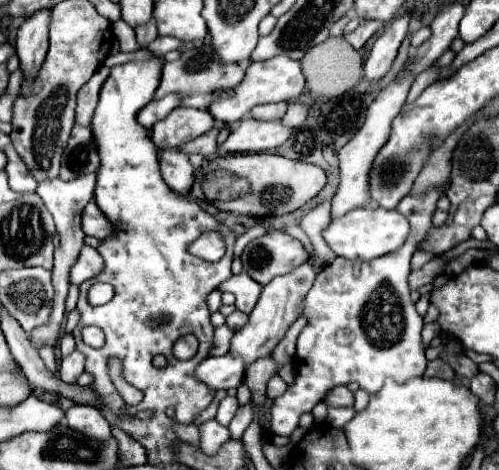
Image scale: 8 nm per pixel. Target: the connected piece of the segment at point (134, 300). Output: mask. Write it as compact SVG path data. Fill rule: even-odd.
M161 58L115 66L111 68L111 74L101 88L99 104L91 120L91 132L101 160L97 168L95 204L113 226L113 232L97 246L97 252L103 256L105 268L101 270L101 274L79 286L77 312L81 314L81 318L77 328L73 330L77 350L85 354L85 372L93 376L91 388L103 398L103 408L99 408L101 414L113 428L121 428L123 432L127 432L145 450L155 448L155 442L159 438L149 438L149 432L159 428L153 426L153 420L163 420L163 424L169 424L167 448L173 450L173 442L179 442L173 426L193 424L195 418L215 398L213 388L209 388L201 380L195 380L195 366L201 360L209 358L209 352L213 348L215 326L209 320L211 312L207 308L207 296L231 276L233 244L237 238L231 228L205 212L195 200L175 194L161 178L157 146L153 144L147 128L137 122L137 112L145 108L155 96L161 66ZM207 230L219 230L225 238L227 252L219 262L207 262L189 252L191 240L199 238L199 234ZM95 282L109 282L115 288L113 300L105 306L89 306L87 302L87 292ZM153 320L161 320L161 324L155 328L151 326ZM91 324L103 330L103 348L91 348L81 340L81 328ZM185 334L197 336L199 350L191 360L181 362L173 356L173 344ZM155 354L163 354L167 358L167 368L153 368L151 358ZM109 358L119 358L123 362L123 378L131 386L139 388L145 398L137 406L127 406L127 412L131 412L133 416L127 422L121 422L117 418L117 410L125 408L125 400L121 400L121 394L111 382ZM139 410L149 410L153 416L147 420L139 420L135 418Z

